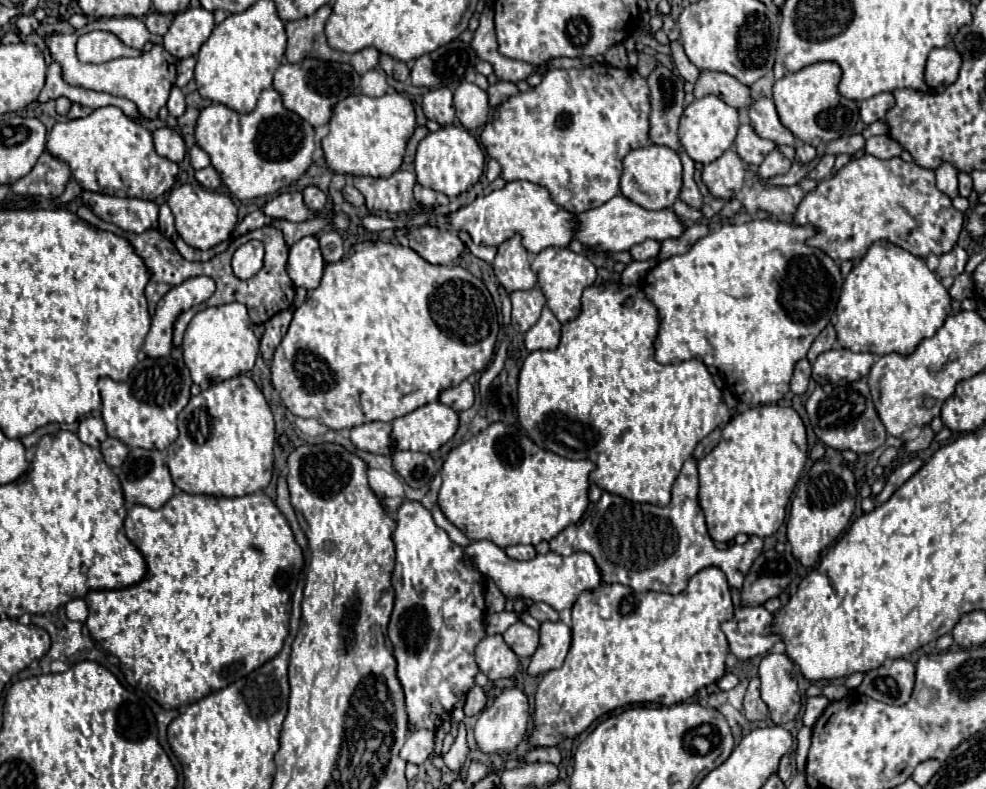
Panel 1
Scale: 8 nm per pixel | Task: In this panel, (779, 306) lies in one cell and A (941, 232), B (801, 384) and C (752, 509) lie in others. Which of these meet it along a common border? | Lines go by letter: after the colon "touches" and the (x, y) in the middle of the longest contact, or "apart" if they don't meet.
A: touches (811, 236)
B: touches (792, 372)
C: touches (764, 403)

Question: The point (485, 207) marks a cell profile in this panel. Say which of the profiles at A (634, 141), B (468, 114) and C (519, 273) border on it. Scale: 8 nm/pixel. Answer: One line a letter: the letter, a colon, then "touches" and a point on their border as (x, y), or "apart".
A: touches (546, 190)
B: apart
C: touches (520, 240)

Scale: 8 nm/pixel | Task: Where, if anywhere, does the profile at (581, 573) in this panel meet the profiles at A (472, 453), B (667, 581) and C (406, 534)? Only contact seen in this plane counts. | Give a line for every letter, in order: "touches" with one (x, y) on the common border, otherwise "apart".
A: touches (490, 542)
B: touches (582, 552)
C: touches (472, 565)

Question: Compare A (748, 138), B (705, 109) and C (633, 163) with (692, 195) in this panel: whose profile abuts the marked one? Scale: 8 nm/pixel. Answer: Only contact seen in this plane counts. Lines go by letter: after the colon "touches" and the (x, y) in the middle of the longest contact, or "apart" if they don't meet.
A: apart
B: touches (688, 154)
C: touches (681, 173)

